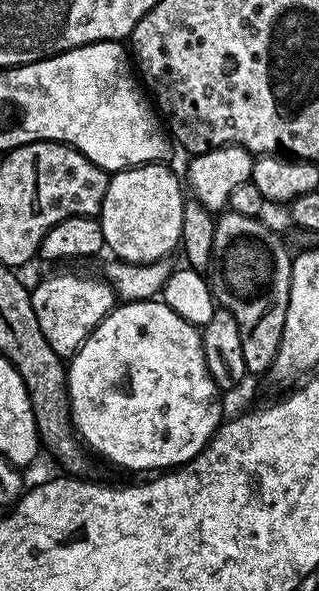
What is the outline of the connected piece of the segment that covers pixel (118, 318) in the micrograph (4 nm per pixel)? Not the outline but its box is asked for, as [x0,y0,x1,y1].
[66,300,224,472]

